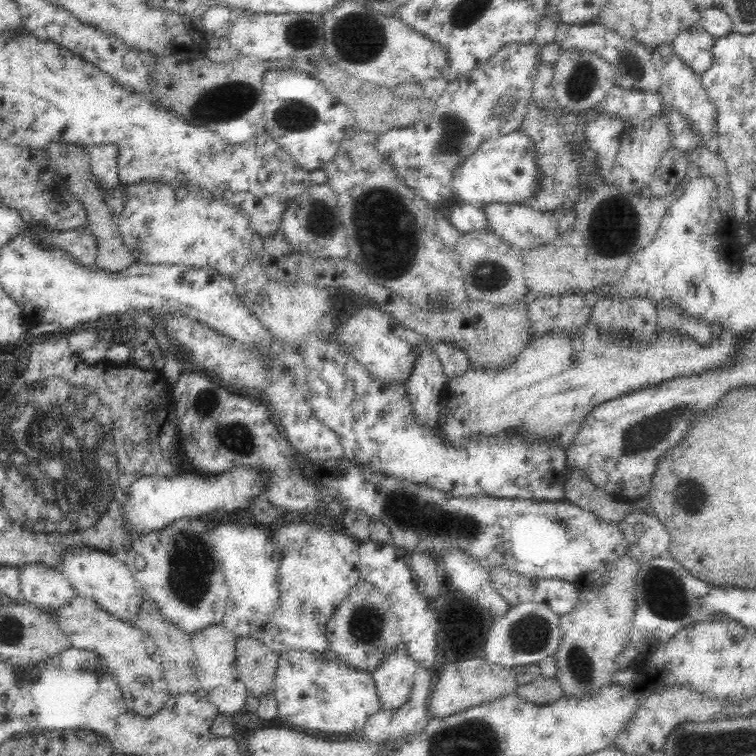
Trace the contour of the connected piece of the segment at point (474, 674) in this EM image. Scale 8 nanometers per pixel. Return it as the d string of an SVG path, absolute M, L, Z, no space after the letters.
M484 657L462 660L438 669L435 683L432 685L427 704L430 719L444 718L462 712L464 708L475 707L496 697L515 692L519 684L516 682L516 671L496 664L490 664Z

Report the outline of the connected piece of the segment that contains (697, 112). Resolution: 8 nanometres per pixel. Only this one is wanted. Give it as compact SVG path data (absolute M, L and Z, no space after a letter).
M658 46L654 49L652 63L658 70L660 82L660 96L662 96L662 104L670 105L672 109L682 113L688 123L692 123L692 127L699 132L701 140L697 148L714 147L716 142L716 107L715 104L708 98L703 87L701 74L693 72L678 56L672 46Z

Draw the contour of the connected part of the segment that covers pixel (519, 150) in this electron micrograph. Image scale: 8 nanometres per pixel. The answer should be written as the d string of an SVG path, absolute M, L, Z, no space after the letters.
M519 131L494 137L480 144L454 169L452 190L456 199L483 206L490 203L524 203L537 191L535 152L530 137Z

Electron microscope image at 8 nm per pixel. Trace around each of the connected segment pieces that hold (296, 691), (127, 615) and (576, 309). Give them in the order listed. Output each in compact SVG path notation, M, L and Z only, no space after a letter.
M302 649L281 652L273 678L278 718L282 724L296 726L296 730L311 734L357 735L366 720L381 710L374 688L373 673L348 667L335 654L312 653Z
M89 546L70 548L66 550L57 568L66 575L74 588L75 596L94 598L105 612L130 624L136 622L140 606L146 600L146 596L138 590L133 574L121 554L89 548Z
M558 292L527 298L526 309L532 325L531 336L554 331L558 334L578 332L590 318L590 304L580 302L577 292Z

